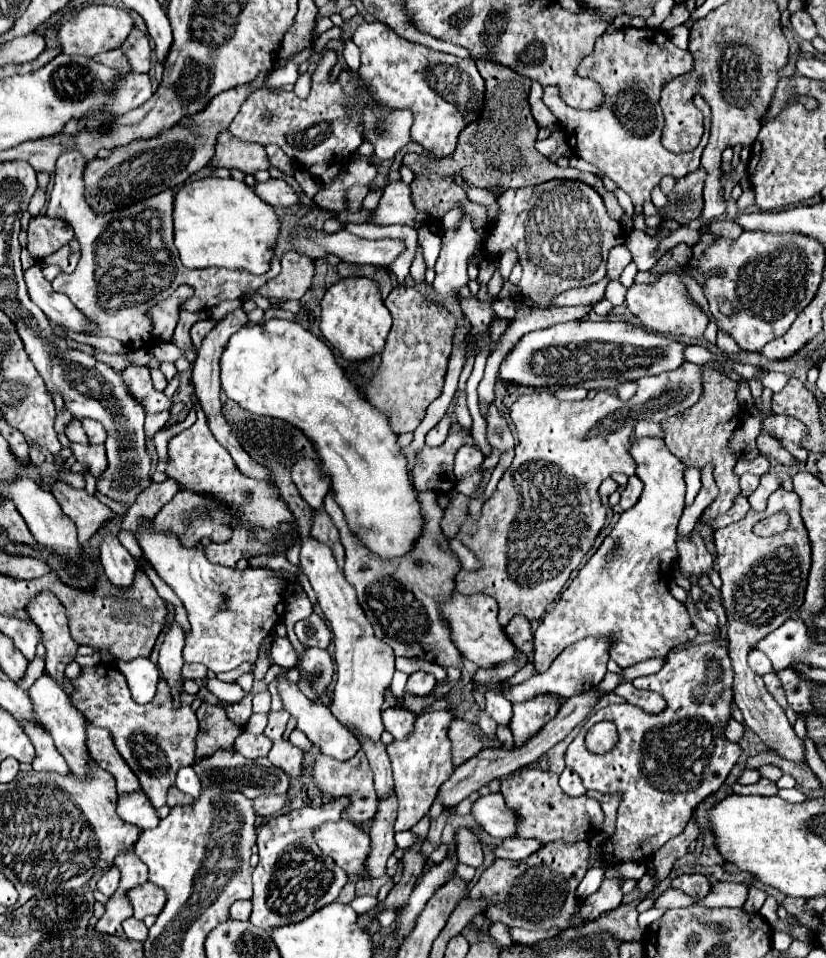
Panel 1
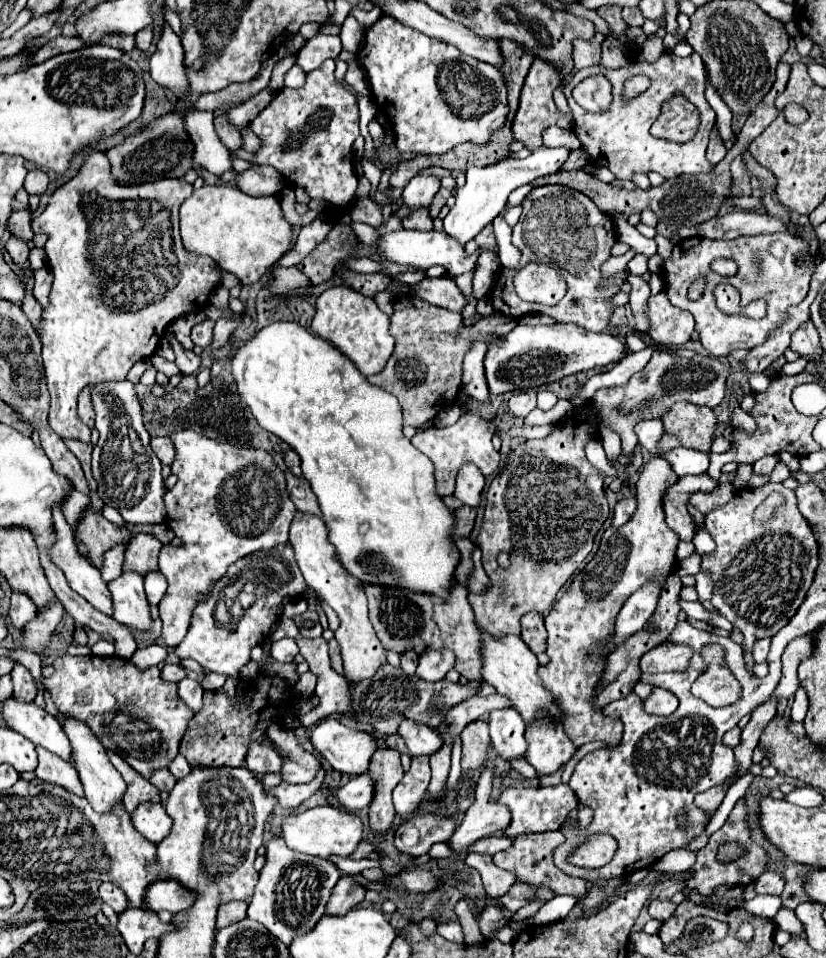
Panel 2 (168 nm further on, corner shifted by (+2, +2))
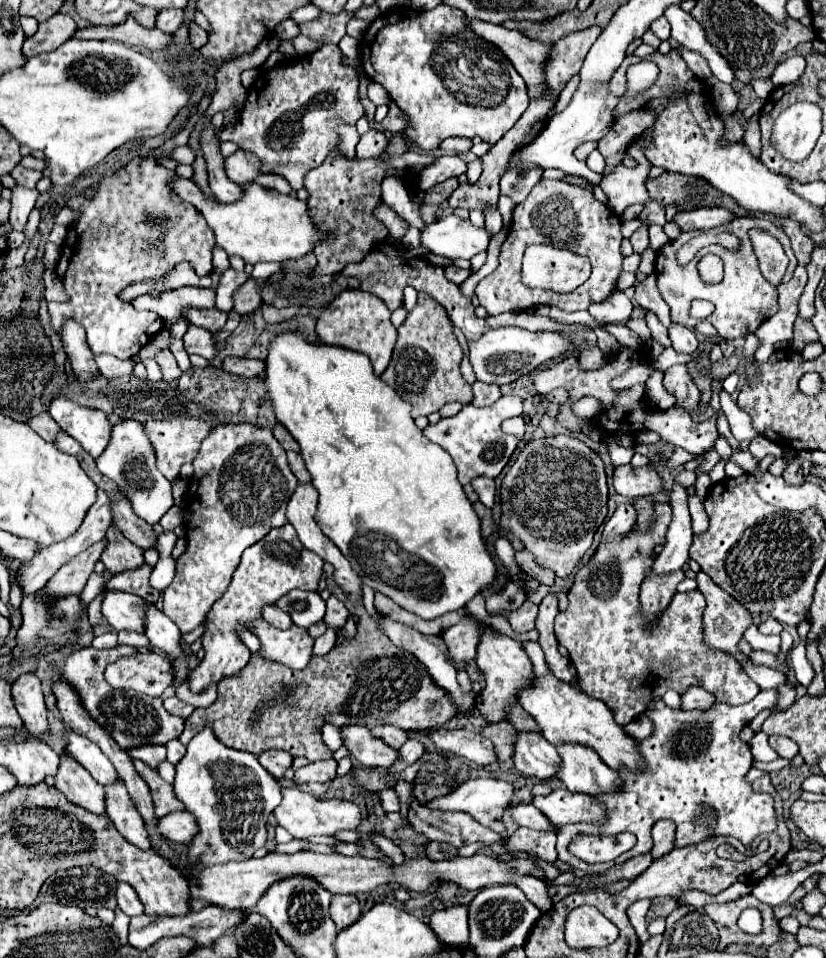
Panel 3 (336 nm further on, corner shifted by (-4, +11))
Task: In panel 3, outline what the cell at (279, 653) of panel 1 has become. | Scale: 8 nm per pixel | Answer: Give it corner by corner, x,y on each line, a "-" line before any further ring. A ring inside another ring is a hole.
257,620
249,624
249,630
261,642
257,654
291,670
303,670
313,656
313,638
301,626
293,624
289,630
279,630
265,620

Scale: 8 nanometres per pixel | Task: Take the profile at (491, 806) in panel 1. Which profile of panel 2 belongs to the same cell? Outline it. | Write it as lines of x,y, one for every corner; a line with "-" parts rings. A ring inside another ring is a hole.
551,785
551,787
509,787
499,795
499,803
509,807
511,823
505,827
505,835
515,839
523,833
543,833
557,831
565,821
567,813
577,807
577,797
567,785

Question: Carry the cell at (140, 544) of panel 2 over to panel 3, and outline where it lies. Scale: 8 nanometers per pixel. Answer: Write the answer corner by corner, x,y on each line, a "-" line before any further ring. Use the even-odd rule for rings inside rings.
141,566
139,570
129,570
129,572
123,572
123,574
115,574
109,584
107,584
107,590
119,590
119,592
129,592
129,594
135,594
135,596
141,596
143,600
155,604
157,598
159,598
159,592
155,588
151,588
149,584
149,574
151,574
151,566

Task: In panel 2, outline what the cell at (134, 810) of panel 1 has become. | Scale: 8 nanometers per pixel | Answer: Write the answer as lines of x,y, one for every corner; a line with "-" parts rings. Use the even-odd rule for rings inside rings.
141,803
133,811
131,821
135,829
151,843
159,843
171,829
171,819
161,803

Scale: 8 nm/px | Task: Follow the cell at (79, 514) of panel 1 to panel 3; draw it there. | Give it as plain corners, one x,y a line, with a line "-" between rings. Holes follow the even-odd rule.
115,526
109,528
107,540
109,544
101,556
101,562
105,564
107,570
111,570
111,574
143,566
143,550
137,548
133,542
129,542

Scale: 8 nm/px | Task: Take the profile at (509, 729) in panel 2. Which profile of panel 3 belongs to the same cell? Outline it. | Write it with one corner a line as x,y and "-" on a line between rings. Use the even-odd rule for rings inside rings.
517,732
515,738
515,768
521,774
553,780
555,772
559,772
559,754
553,744
549,744
541,734
535,732

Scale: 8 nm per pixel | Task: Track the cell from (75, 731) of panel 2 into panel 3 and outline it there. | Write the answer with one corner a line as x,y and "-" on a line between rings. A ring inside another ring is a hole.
123,782
111,784
111,786
105,788
105,794
107,794
107,800
105,800
107,816
117,826
117,832
127,842
135,844
141,850
151,848
151,842
149,842
145,824
143,824
139,812
135,810
135,806
133,806
133,802
129,798
125,784

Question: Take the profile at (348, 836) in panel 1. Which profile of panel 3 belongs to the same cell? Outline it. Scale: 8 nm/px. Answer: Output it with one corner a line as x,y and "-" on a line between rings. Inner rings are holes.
283,786
283,800
273,810
277,824
283,826
297,840
305,840
309,836
333,836
337,830
355,830
361,822
359,806
349,800
319,800
299,786

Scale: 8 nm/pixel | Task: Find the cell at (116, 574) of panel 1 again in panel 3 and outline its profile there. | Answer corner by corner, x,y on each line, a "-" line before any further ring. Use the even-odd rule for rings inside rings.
149,604
145,608
145,636
149,642
165,652
173,662
173,688
179,688
189,674
189,660
181,646
181,632
179,628
155,608
155,604

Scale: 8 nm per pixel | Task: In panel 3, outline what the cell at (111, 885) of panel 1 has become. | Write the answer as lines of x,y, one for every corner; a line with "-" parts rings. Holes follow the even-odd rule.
123,882
117,888
117,902
119,902
119,908
127,916
139,916
139,914
143,914
143,904
139,902
135,890
131,890
131,886
127,886

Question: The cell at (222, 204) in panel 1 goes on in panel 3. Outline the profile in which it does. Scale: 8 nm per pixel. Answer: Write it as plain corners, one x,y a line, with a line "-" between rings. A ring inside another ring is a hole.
177,178
175,182
171,182
171,188
175,190
175,194
179,194
185,202
191,202
203,214
203,218
215,232
217,244
227,254
241,256
247,264
299,260
305,254
313,252
313,248
325,240
325,234
317,230
315,222
309,216
309,206
297,196
279,194
277,190
249,184
245,186
245,194
241,200
233,204
223,204
205,198
197,184
187,178

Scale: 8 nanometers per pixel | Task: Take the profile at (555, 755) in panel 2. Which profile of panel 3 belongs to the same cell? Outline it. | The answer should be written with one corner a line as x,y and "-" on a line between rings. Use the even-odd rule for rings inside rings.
561,744
557,746
557,752
563,758
557,776
571,792
595,796
623,788
623,778
619,778
615,770
609,770
609,766
603,764
591,748

